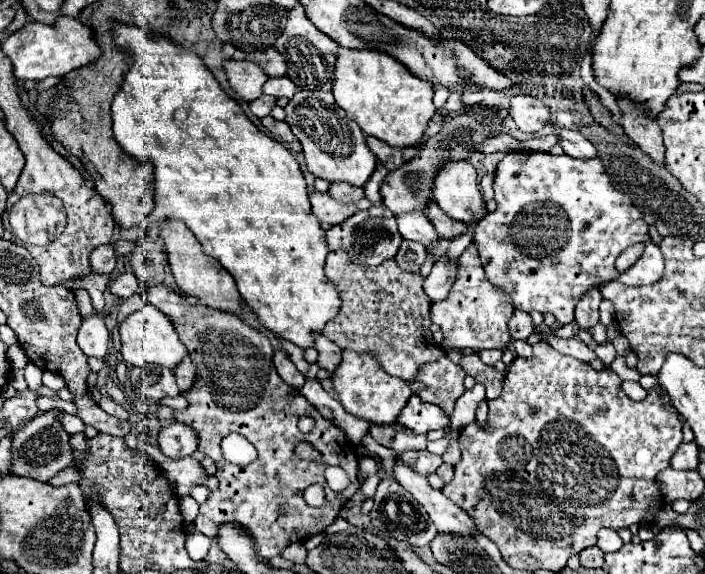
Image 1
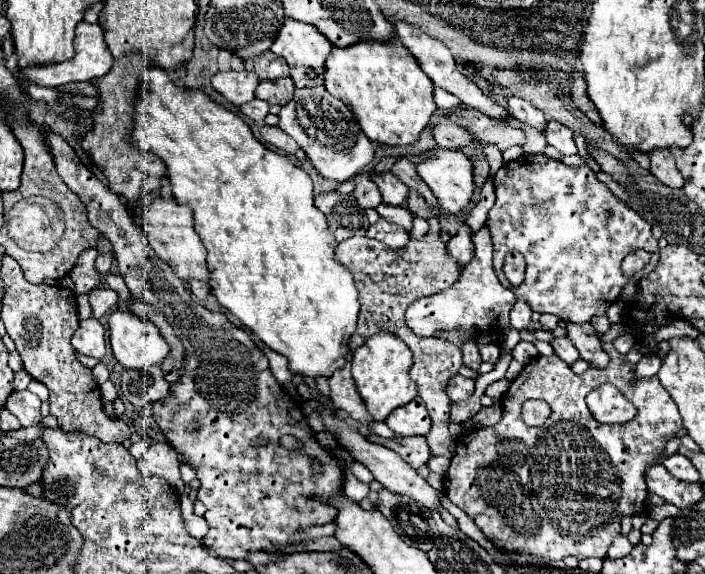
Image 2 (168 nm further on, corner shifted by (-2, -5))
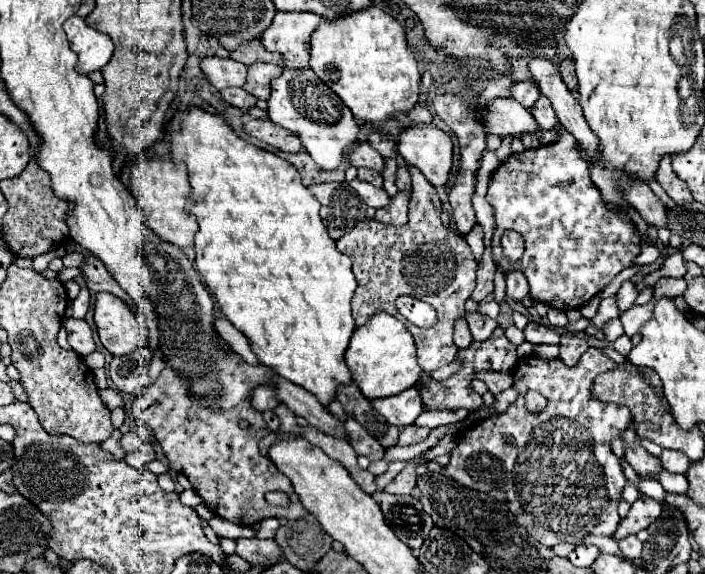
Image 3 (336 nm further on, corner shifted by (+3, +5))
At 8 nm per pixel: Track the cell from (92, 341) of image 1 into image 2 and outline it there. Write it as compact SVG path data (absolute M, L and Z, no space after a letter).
M94 316L88 318L88 320L80 320L80 326L72 336L72 346L78 354L102 360L104 354L106 354L104 326Z

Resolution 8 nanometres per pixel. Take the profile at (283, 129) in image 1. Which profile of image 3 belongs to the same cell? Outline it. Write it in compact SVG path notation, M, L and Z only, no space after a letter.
M249 120L245 122L243 130L249 136L255 136L257 140L263 140L265 144L283 150L283 152L299 152L301 150L301 142L295 134L291 134L289 130L273 124L271 120Z

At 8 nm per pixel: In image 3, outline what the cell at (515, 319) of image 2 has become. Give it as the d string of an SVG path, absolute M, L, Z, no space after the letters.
M513 270L507 274L507 296L513 300L523 300L529 294L529 284L521 270Z

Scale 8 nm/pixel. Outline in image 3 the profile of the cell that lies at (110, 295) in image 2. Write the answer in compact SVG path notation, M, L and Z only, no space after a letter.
M81 288L79 296L75 300L71 300L71 308L73 308L73 318L83 318L89 310L89 290Z

